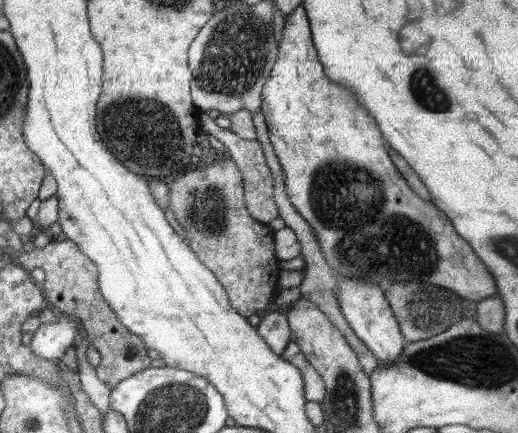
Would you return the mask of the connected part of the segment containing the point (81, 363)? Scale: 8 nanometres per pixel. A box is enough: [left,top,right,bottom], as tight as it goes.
[75,349,110,414]

